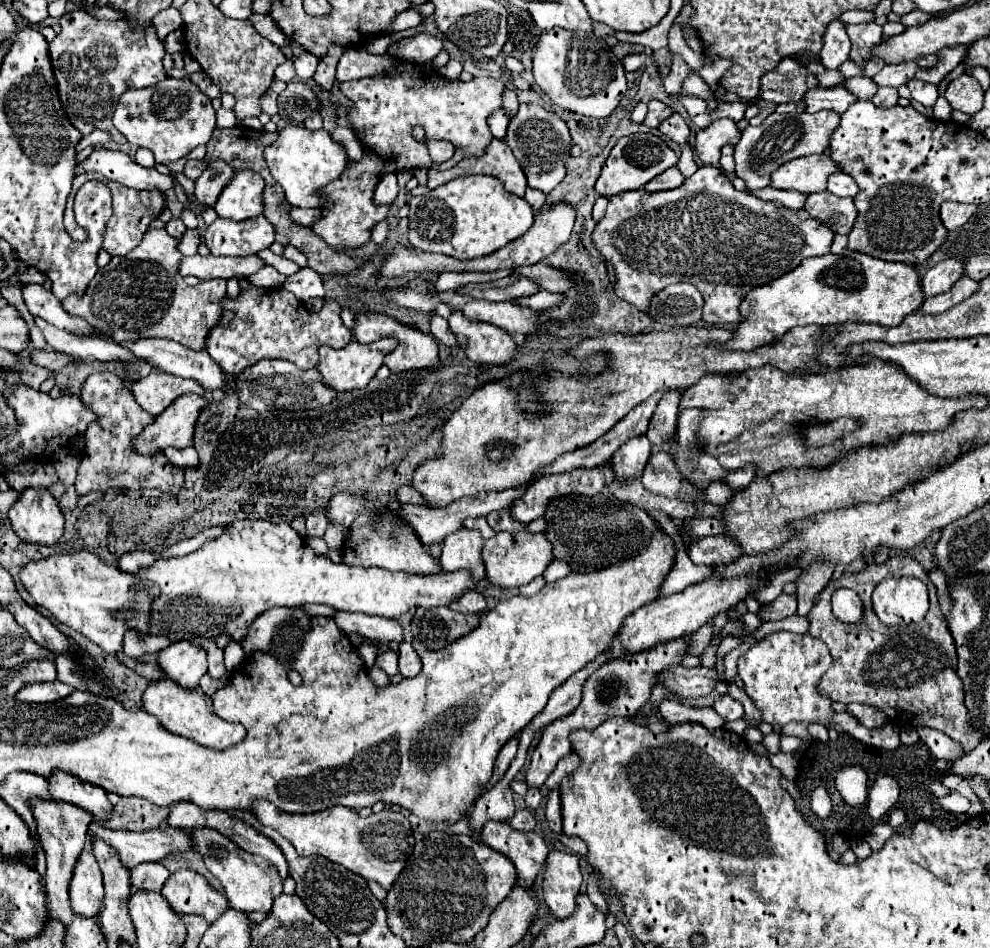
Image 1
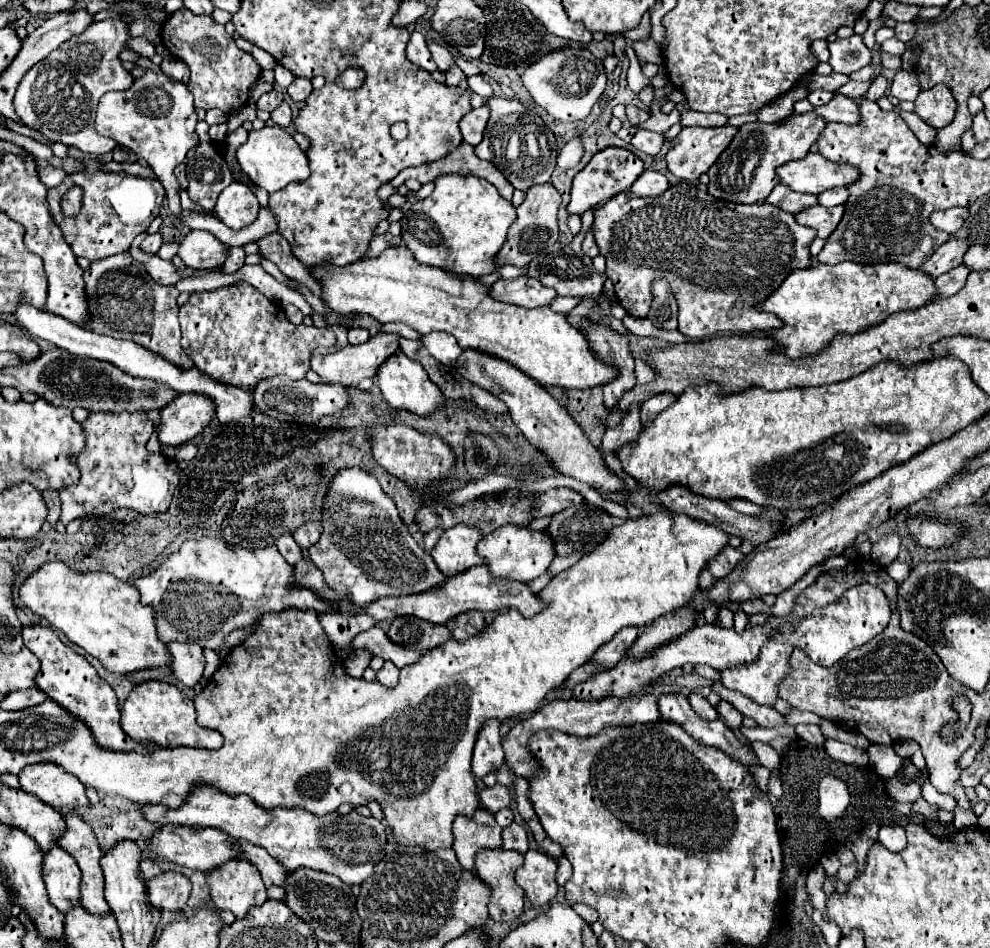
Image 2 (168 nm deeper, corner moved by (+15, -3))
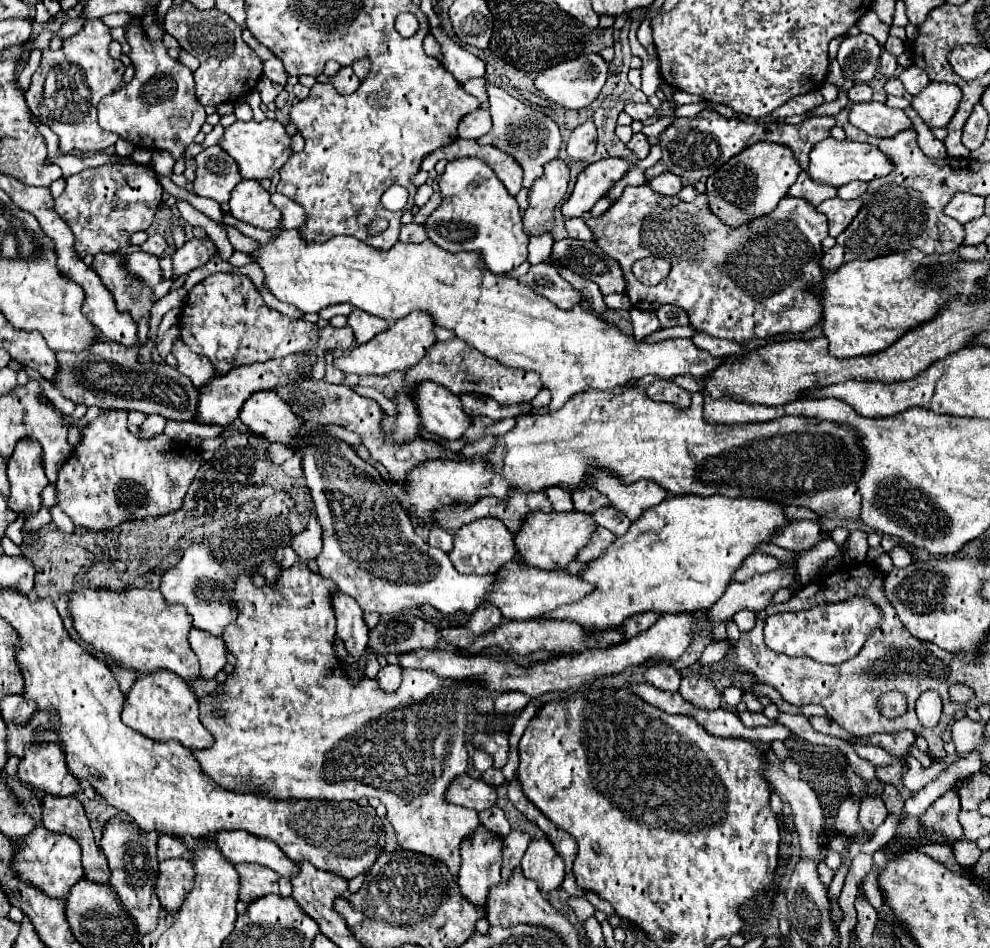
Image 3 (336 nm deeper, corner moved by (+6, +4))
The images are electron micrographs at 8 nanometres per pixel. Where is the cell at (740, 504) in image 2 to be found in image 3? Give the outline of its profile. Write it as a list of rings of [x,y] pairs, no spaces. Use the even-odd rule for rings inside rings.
[[[786,506],[784,508],[784,513],[787,517],[793,519],[807,519],[817,521],[822,518],[820,514],[817,514],[807,508],[797,506]]]

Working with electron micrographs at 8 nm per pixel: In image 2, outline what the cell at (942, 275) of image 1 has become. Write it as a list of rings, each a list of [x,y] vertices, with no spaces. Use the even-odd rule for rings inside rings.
[[[948,239],[944,245],[940,245],[936,249],[936,253],[922,265],[922,269],[930,275],[930,277],[938,277],[942,273],[948,273],[950,269],[954,269],[956,265],[962,263],[964,253],[968,251],[968,241],[964,239]]]

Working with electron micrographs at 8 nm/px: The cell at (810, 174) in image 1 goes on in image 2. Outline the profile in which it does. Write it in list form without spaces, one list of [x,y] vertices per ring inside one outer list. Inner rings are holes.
[[[808,153],[800,161],[786,163],[776,169],[780,183],[792,187],[798,193],[822,193],[832,187],[848,187],[858,177],[860,171],[850,163],[828,161],[820,153]]]

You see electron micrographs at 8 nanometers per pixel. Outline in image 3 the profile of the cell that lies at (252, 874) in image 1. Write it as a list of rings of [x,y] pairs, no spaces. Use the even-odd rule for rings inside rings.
[[[237,864],[235,866],[239,880],[241,880],[241,890],[239,890],[239,900],[245,904],[251,904],[257,898],[263,898],[267,894],[279,894],[279,876],[273,874],[273,870],[257,864]]]

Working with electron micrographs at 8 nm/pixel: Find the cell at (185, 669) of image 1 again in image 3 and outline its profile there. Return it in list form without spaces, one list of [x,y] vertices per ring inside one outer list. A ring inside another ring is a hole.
[[[193,628],[189,632],[189,644],[199,658],[201,678],[211,680],[225,666],[225,644],[223,644],[223,640]]]

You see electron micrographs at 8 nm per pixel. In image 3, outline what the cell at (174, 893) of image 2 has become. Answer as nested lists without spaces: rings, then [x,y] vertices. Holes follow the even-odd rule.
[[[173,858],[169,862],[159,864],[159,878],[155,884],[155,892],[161,906],[167,912],[175,914],[181,908],[191,886],[193,886],[191,862],[187,862],[185,858]]]

